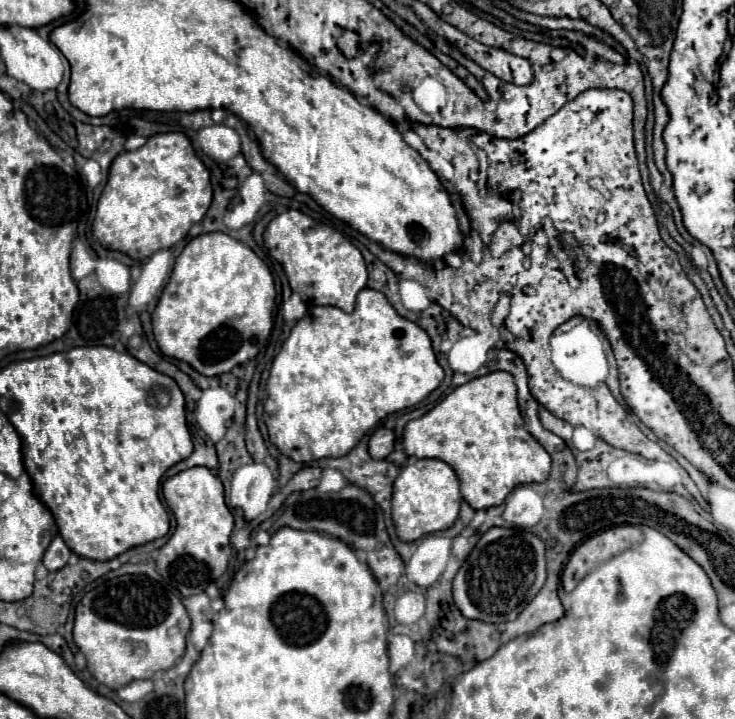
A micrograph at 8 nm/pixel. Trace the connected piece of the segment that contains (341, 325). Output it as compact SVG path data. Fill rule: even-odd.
M363 288L351 314L335 306L313 306L293 326L269 372L263 412L269 440L295 462L341 458L387 414L425 400L441 384L443 376L429 334L415 322L399 316L379 290Z

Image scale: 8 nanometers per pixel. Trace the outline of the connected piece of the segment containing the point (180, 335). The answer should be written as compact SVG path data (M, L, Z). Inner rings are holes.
M209 232L193 238L177 256L169 284L153 310L153 332L163 354L191 364L205 376L217 376L231 372L235 366L243 366L257 356L271 334L273 308L275 284L267 264L249 246L229 234Z

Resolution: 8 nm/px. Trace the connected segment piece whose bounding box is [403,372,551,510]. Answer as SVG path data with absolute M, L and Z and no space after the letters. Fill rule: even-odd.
M491 372L455 388L443 402L417 420L411 420L403 432L403 446L415 458L439 458L447 462L459 476L461 494L465 502L475 508L491 508L503 504L507 494L519 484L545 482L551 470L551 456L547 450L525 430L523 416L517 406L517 388L513 376L507 372Z

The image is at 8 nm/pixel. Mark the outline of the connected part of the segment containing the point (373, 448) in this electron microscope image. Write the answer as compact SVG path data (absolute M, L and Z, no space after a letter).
M381 426L381 428L377 428L371 434L369 454L375 460L383 460L383 458L387 458L391 454L393 446L395 446L395 432L389 430L389 428L385 428L385 426Z

